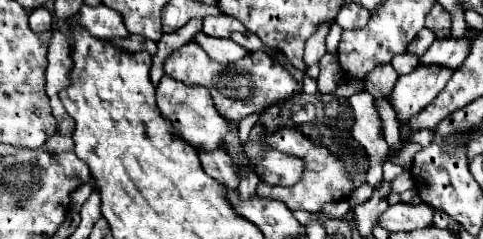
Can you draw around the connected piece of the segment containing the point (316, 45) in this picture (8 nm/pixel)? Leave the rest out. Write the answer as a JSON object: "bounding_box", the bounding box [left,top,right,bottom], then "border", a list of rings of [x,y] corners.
{"bounding_box":[304,25,330,67],"border":[[[322,25],[322,29],[318,29],[318,33],[314,33],[310,37],[310,41],[306,41],[306,53],[304,53],[304,63],[306,67],[316,65],[324,55],[326,55],[326,45],[324,45],[324,37],[328,33],[330,25]]]}

